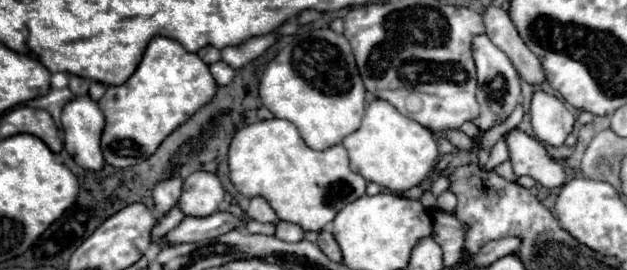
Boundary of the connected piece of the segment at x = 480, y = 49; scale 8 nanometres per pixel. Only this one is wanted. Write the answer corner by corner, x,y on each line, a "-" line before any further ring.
486,35
474,37
472,51
474,51
474,61
476,61
476,71
478,71
476,99
478,99
478,105
480,105
480,115
476,119
476,125
482,131
488,131
488,129
504,123
512,115
514,107
522,101
520,77
518,77
514,65
510,63
510,59

